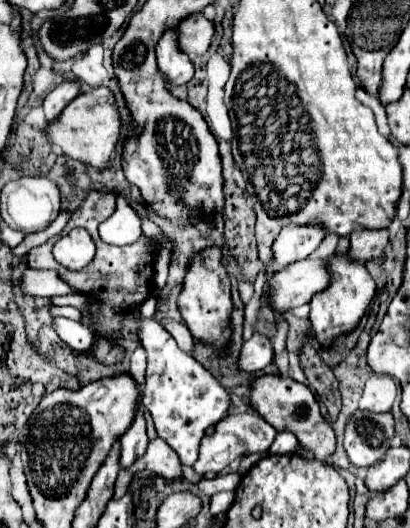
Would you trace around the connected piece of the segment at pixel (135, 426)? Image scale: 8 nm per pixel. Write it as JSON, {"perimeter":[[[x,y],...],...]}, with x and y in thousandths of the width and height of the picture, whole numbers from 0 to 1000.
{"perimeter":[[[332,765],[332,792],[317,803],[317,814],[293,830],[298,837],[298,864],[293,864],[293,883],[317,886],[332,867],[341,867],[356,856],[361,845],[361,826],[356,826],[356,792],[351,792],[351,773],[346,765]]]}

